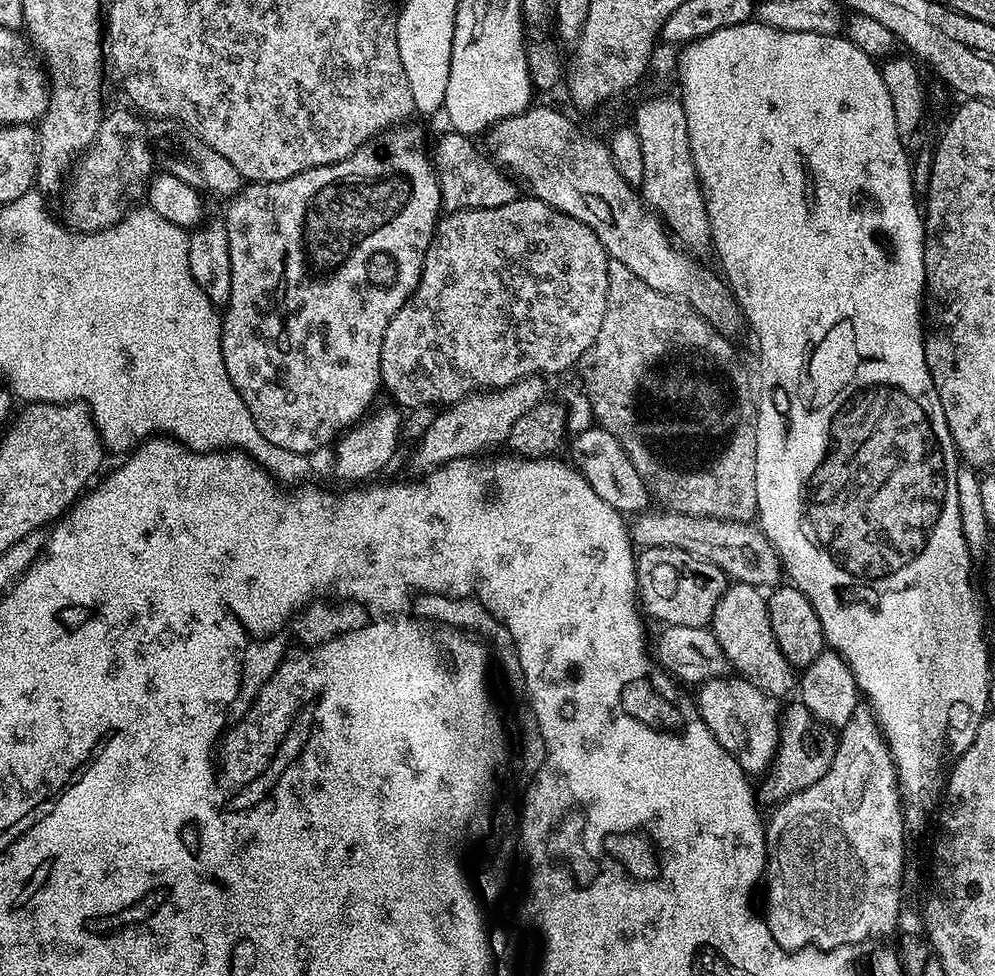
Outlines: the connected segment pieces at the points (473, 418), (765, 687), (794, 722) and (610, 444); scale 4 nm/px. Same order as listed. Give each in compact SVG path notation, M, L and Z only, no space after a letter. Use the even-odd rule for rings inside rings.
M527 376L510 386L499 390L481 390L462 398L457 404L447 405L443 410L437 411L434 422L418 443L416 448L416 464L423 470L438 468L448 464L451 460L467 460L479 457L487 448L496 448L507 441L510 426L534 410L541 400L545 399L545 377Z
M729 583L713 611L710 623L714 638L718 638L718 646L726 654L729 665L736 668L743 679L748 680L758 690L770 696L783 698L788 691L798 684L797 673L786 662L782 650L778 650L774 634L770 630L768 618L768 601L765 593L749 584Z
M801 702L783 705L782 711L778 716L780 725L780 741L776 747L776 756L772 760L772 766L768 769L764 780L758 784L758 796L765 805L775 806L787 796L798 794L830 768L830 762L834 760L836 753L837 733L832 728L820 723L812 716L810 710Z
M599 426L577 431L572 438L570 463L586 478L590 490L594 490L594 494L598 494L602 502L610 502L610 506L614 506L621 514L639 514L645 511L647 504L644 503L647 502L648 496L650 500L649 489L638 470L634 470L634 462L630 462L618 438L614 438L614 434Z

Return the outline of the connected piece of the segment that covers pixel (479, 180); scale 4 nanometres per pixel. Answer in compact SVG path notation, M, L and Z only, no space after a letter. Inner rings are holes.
M446 130L432 148L433 164L439 178L441 207L447 212L458 212L462 209L496 209L515 203L519 187L506 175L491 157L480 154L469 137L460 132Z

